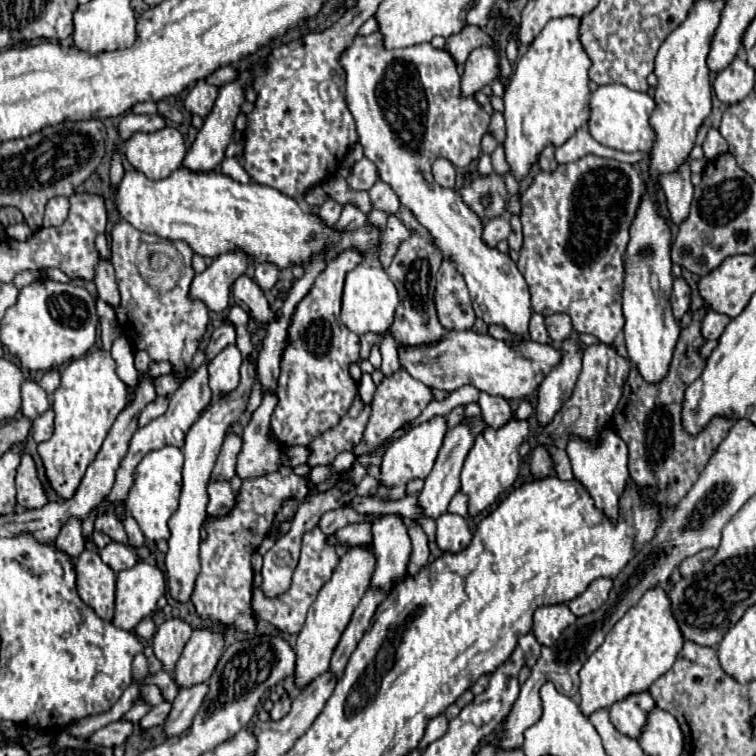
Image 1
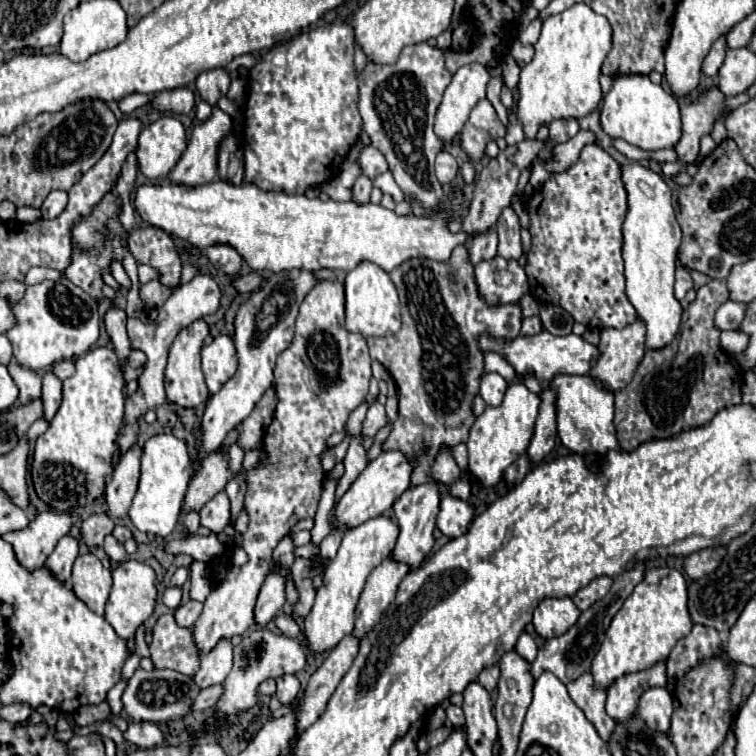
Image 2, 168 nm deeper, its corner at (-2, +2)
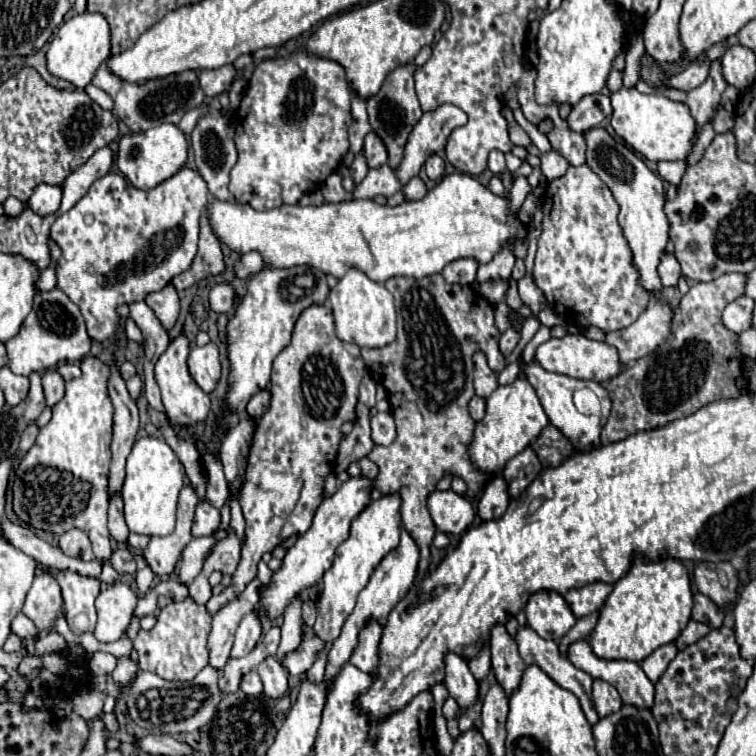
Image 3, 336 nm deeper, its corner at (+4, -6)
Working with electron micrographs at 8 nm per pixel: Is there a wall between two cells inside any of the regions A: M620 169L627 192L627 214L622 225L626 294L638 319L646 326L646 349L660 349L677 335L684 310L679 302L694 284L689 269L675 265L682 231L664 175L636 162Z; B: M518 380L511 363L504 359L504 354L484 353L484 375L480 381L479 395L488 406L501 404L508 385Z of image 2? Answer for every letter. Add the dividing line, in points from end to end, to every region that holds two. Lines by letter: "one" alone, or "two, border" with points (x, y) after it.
A: two, border (676, 268), (673, 278), (673, 294), (679, 300)
B: two, border (484, 373), (494, 371), (508, 384)

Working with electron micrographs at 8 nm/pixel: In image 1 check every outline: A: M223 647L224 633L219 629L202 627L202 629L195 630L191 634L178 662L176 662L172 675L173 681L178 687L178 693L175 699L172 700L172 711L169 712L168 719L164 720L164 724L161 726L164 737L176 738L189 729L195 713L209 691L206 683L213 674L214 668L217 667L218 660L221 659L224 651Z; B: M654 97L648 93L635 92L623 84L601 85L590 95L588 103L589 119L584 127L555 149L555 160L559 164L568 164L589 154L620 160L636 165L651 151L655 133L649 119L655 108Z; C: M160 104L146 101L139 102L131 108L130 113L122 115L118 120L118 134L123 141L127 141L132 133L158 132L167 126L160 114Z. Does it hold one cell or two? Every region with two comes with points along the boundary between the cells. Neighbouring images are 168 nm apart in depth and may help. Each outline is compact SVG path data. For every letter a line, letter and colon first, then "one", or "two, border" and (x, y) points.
A: two, border (205, 683), (192, 684), (178, 689)
B: two, border (585, 125), (588, 133), (598, 143), (626, 152), (641, 151), (646, 154)
C: two, border (131, 112), (139, 114), (159, 112)

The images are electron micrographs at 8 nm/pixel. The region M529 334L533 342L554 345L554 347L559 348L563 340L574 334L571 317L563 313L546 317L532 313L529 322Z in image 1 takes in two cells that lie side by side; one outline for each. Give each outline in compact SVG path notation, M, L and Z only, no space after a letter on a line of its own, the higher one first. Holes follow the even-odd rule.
M532 313L529 322L529 334L530 339L533 340L533 342L554 345L545 326L544 316L541 316L541 314Z
M557 313L544 317L545 326L553 340L554 347L559 348L563 340L574 334L571 317L568 314Z

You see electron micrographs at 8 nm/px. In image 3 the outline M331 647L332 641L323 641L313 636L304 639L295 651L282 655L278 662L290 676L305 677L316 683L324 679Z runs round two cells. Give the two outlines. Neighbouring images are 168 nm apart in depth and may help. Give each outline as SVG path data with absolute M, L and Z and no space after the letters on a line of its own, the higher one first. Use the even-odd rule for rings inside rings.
M317 636L304 639L295 651L289 651L289 653L282 655L278 662L290 676L303 678L315 663L317 653L323 649L323 645L324 641Z
M324 641L323 649L321 649L315 658L315 663L307 671L305 678L316 683L324 679L325 670L327 667L327 658L329 656L329 651L332 647L332 641Z

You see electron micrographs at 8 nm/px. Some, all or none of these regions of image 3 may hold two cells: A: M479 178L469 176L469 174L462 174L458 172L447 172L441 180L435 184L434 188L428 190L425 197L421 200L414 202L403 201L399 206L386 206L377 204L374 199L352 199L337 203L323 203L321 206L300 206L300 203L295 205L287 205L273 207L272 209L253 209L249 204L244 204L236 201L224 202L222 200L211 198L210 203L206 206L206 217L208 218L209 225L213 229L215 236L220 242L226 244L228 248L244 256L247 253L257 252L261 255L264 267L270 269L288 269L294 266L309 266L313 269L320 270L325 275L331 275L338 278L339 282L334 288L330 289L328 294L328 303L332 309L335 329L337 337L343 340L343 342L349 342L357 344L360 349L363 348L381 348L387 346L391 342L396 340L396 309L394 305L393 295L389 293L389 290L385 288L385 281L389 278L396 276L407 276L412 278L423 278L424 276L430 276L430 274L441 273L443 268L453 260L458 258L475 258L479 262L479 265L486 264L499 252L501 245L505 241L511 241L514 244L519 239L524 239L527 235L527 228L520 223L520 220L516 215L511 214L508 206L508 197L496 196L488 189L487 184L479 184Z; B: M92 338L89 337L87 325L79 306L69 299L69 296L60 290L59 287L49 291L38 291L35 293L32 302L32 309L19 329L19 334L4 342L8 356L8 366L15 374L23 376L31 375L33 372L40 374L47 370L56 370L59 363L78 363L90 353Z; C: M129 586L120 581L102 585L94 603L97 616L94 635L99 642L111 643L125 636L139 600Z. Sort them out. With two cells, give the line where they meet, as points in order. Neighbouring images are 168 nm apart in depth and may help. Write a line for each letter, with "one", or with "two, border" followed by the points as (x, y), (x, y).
A: two, border (339, 279), (351, 267), (358, 267), (374, 281), (379, 281), (383, 284)
B: one
C: one

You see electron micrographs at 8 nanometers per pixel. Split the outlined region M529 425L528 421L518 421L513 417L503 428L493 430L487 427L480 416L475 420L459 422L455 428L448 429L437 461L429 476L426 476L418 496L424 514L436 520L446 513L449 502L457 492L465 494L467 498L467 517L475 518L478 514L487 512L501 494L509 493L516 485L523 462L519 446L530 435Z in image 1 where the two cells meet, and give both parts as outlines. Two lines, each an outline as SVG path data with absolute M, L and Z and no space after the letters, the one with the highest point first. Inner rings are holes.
M480 416L480 418L475 420L459 422L455 428L448 429L448 432L446 432L437 461L435 461L429 476L426 476L423 489L420 490L420 496L418 496L418 503L421 504L422 511L431 519L436 520L441 514L446 513L449 502L451 502L457 492L460 492L460 473L466 457L470 449L473 448L474 440L477 439L479 434L485 432L487 428L487 423Z
M513 417L503 428L498 430L487 428L474 440L473 448L470 449L460 473L460 492L467 498L467 517L475 518L478 514L487 512L501 494L509 493L516 485L523 462L519 454L519 446L523 439L528 439L530 435L529 425L528 421L518 421Z

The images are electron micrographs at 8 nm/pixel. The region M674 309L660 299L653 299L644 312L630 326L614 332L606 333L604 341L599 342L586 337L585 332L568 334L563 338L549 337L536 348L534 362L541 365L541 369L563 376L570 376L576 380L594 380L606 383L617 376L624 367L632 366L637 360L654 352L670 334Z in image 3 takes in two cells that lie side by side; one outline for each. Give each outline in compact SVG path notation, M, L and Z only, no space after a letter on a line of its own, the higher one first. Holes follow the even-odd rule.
M653 299L630 326L606 333L604 342L616 348L623 367L654 352L670 334L674 309L660 299Z
M583 331L578 334L567 333L563 338L549 337L547 342L543 342L536 348L534 362L548 372L563 374L563 376L576 378L576 380L594 380L602 384L617 376L624 369L619 361L616 348L607 345L604 341L589 339Z

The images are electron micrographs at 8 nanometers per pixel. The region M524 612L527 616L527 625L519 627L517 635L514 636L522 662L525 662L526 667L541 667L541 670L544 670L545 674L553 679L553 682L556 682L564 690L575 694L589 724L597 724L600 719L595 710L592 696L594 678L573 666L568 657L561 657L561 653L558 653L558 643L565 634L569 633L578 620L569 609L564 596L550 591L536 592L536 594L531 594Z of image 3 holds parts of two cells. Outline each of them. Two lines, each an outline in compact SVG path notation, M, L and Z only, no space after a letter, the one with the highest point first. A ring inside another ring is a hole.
M542 591L531 594L524 610L527 625L545 641L560 643L565 634L577 623L564 596Z
M528 625L519 627L514 639L518 646L519 655L521 655L522 662L525 662L526 667L541 667L541 670L544 670L545 674L547 674L549 678L553 679L553 682L556 682L557 685L561 686L564 690L575 694L589 724L597 724L600 719L595 710L592 696L594 678L586 672L583 672L583 670L579 670L573 666L568 657L561 657L561 653L558 653L558 643L545 641L545 638L541 638L537 633L534 633L533 629L530 629Z

